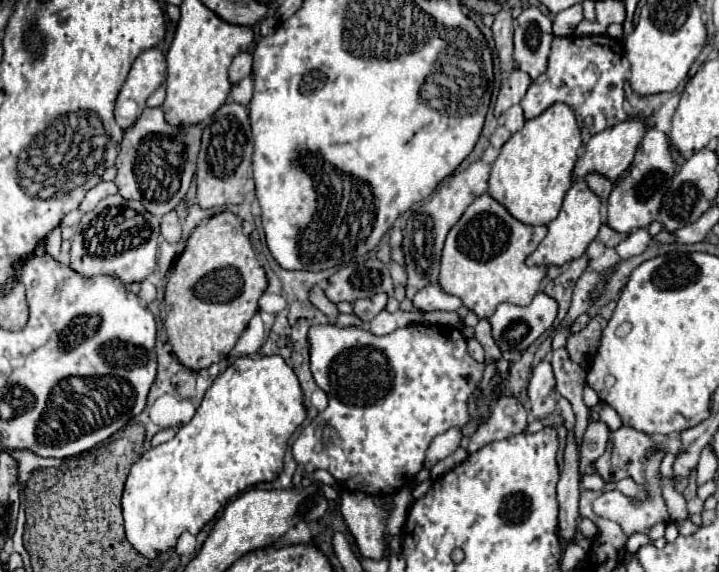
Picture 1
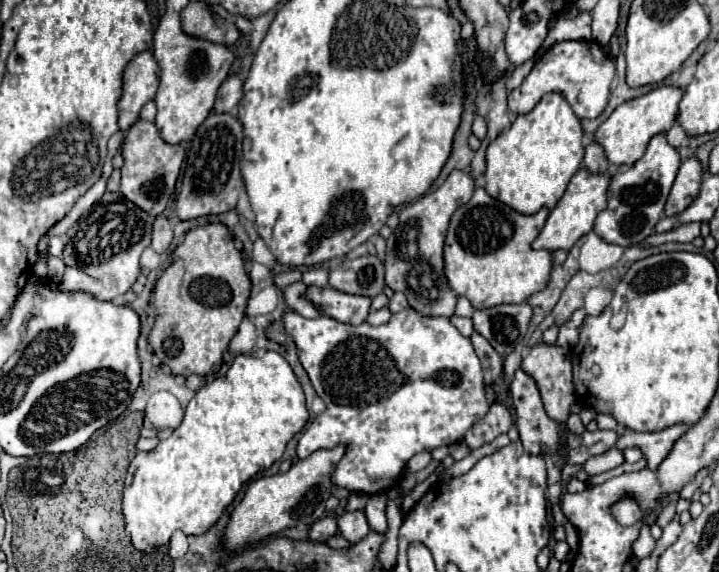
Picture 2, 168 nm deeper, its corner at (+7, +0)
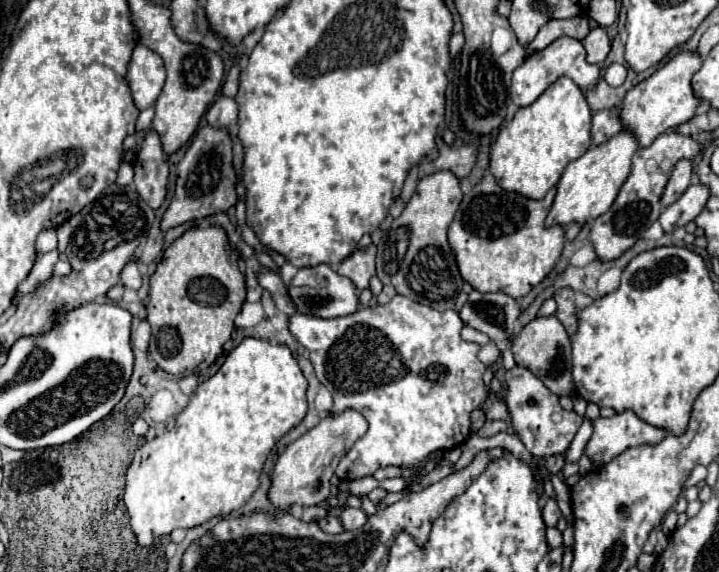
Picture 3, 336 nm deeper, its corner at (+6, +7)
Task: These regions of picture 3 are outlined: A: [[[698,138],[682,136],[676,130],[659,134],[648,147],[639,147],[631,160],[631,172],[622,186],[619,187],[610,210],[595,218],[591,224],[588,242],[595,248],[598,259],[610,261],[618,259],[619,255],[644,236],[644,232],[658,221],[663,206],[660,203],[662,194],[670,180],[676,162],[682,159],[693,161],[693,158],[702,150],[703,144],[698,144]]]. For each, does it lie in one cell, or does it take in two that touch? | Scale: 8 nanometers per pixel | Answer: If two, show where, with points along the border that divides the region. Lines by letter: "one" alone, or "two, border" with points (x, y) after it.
A: one

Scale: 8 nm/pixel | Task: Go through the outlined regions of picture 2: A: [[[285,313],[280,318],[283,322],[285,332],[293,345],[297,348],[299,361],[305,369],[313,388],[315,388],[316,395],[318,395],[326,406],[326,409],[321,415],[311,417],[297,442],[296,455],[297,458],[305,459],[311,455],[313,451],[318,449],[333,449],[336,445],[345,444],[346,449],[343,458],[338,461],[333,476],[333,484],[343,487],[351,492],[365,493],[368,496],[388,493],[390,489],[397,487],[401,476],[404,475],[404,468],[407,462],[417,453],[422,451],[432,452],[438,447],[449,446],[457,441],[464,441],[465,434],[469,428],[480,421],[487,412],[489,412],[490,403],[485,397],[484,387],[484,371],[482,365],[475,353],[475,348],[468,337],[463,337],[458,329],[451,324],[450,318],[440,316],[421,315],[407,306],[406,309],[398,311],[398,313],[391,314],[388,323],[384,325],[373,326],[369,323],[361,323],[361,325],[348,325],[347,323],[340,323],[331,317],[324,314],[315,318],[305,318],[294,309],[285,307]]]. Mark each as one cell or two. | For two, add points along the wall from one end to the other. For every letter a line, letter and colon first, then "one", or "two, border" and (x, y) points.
A: one

